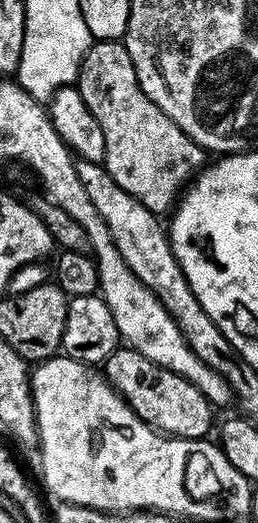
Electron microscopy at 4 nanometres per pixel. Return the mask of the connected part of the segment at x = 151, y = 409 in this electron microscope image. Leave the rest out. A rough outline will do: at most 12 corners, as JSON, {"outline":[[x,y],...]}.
{"outline":[[135,349],[105,361],[107,383],[152,428],[201,440],[213,406]]}

